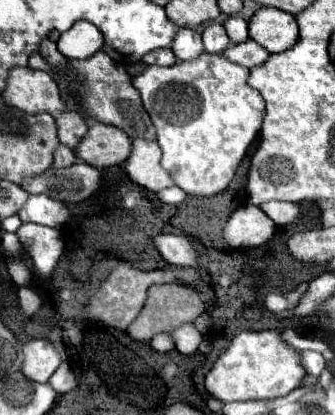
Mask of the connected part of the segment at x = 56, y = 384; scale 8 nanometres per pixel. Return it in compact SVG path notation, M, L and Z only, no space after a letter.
M63 362L50 377L49 383L58 394L65 394L76 387L77 380L73 373L70 363Z

